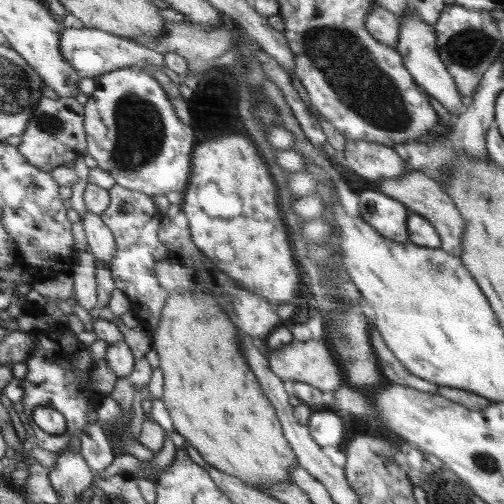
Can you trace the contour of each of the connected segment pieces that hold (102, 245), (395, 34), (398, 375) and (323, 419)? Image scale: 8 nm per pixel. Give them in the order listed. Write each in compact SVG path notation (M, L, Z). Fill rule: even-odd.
M88 210L83 218L83 226L91 251L100 262L106 262L111 271L114 270L117 242L113 230L105 223L102 215Z
M373 1L373 8L371 8L371 12L367 16L367 28L376 40L382 44L397 48L401 31L400 25L399 17Z
M371 326L371 345L375 350L379 370L389 383L402 384L412 388L420 389L424 392L437 394L439 387L433 382L428 382L423 378L414 376L406 367L403 366L387 347L381 334L374 326Z
M334 410L311 413L307 422L312 438L322 446L332 446L342 440L344 424L340 416L334 414Z

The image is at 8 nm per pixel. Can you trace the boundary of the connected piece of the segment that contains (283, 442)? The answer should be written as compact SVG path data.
M200 288L196 298L186 294L172 294L163 312L159 330L152 333L153 348L160 356L160 367L166 378L162 400L170 411L176 430L198 449L205 464L237 476L244 484L262 491L273 482L288 481L289 470L299 462L283 432L275 406L240 354L236 324L208 294L210 292L204 288Z

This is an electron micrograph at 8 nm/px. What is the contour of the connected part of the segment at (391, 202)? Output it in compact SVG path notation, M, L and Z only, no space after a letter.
M366 190L360 194L359 216L388 240L406 242L409 235L406 232L406 218L409 218L406 207L386 193Z

